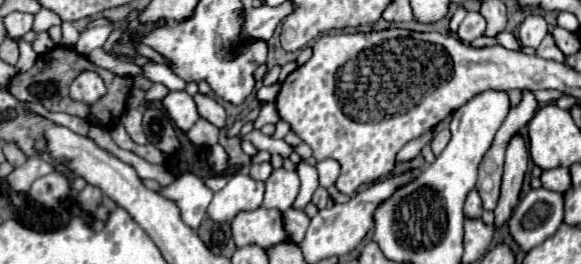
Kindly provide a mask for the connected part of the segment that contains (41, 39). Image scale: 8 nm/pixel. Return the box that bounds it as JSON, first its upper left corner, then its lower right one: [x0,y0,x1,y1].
[32,31,54,55]

